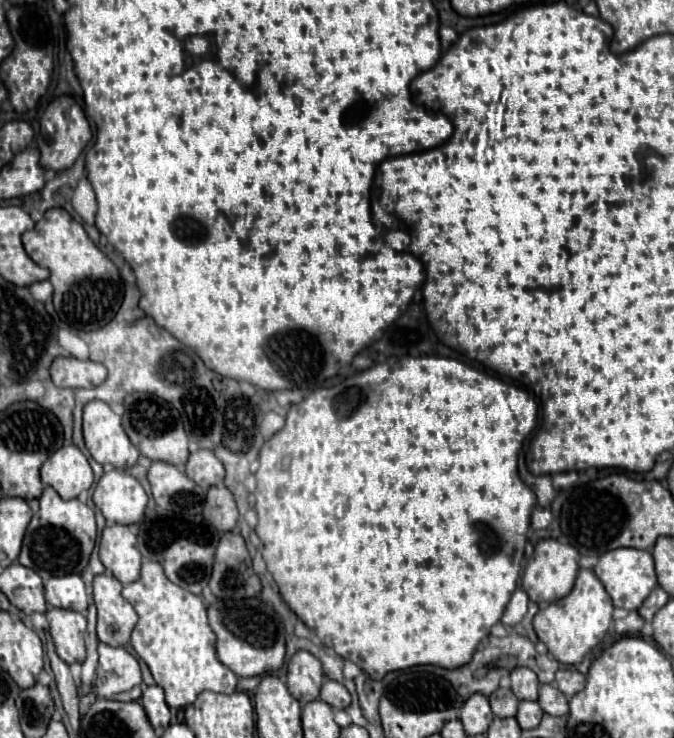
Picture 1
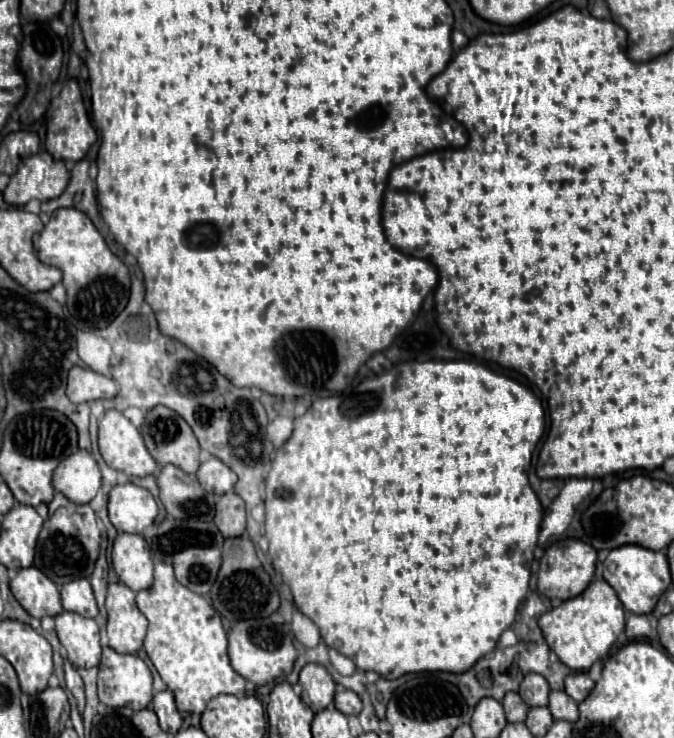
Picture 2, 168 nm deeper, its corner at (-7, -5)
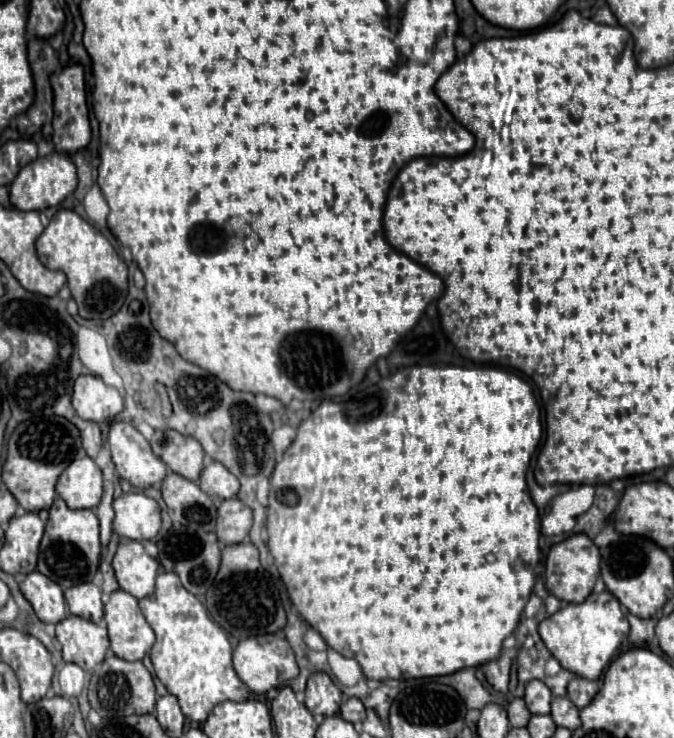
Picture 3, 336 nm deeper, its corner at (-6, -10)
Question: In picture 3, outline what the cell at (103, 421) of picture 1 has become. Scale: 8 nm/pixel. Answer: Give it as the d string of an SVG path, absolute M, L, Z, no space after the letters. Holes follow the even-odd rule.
M115 421L109 427L109 451L115 471L133 487L151 487L161 483L167 475L163 461L151 451L149 441L131 423Z

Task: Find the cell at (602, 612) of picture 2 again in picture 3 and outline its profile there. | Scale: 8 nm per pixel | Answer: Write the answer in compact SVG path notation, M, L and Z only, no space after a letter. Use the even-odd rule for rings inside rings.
M609 591L591 593L583 603L567 603L555 615L539 623L539 635L551 655L561 663L563 669L583 679L601 677L627 633L629 621L621 609L621 603Z

